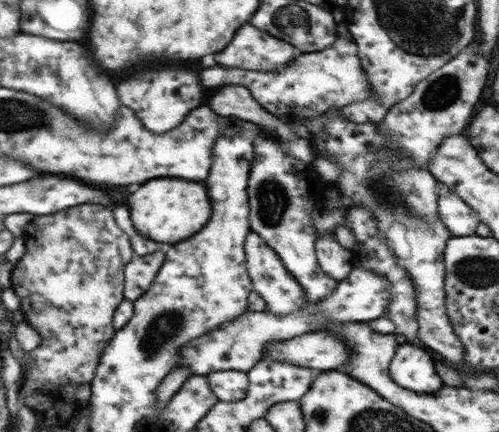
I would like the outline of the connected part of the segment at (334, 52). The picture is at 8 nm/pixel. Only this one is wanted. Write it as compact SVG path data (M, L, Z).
M338 38L332 46L322 52L306 52L290 68L282 72L248 72L236 68L224 68L220 64L206 68L200 72L202 84L208 88L224 86L224 84L242 84L250 88L252 97L270 114L278 118L283 116L316 117L332 106L346 106L360 103L372 96L370 81L366 79L366 71L362 69L358 57L357 44L346 38Z

